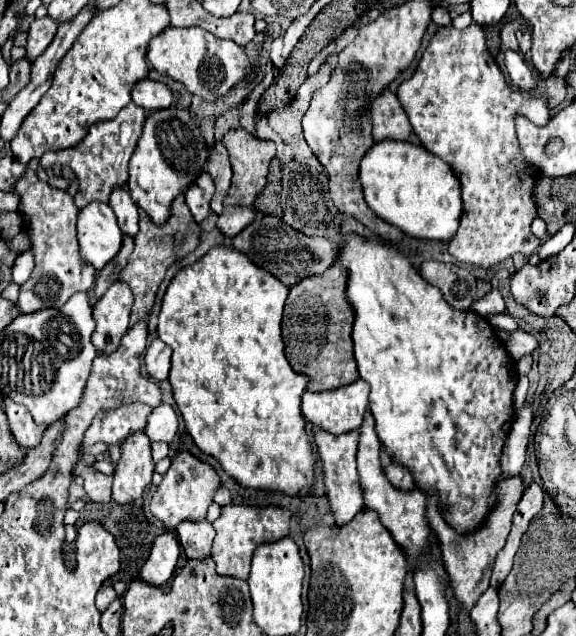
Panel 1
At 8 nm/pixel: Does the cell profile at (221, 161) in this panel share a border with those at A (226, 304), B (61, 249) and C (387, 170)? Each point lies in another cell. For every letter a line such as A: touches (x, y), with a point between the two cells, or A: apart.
A: apart
B: apart
C: apart

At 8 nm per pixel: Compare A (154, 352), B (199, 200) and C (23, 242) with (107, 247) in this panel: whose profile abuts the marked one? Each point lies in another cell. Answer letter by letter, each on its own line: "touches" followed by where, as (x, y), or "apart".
A: apart
B: apart
C: apart

